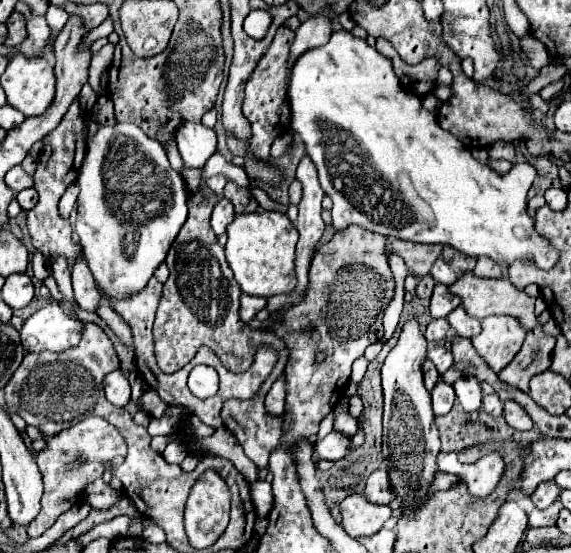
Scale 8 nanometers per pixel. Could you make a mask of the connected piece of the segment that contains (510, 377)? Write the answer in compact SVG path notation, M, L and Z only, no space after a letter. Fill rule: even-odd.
M547 314L539 316L539 326L535 326L535 330L527 332L525 344L519 350L519 354L513 358L513 362L509 362L501 372L499 378L509 384L515 386L523 392L527 392L529 380L539 374L545 372L549 362L551 362L551 352L555 348L555 338L547 336L543 332L543 324L545 324Z

